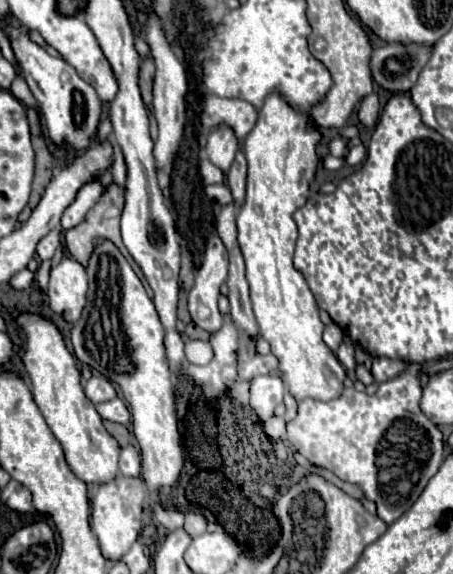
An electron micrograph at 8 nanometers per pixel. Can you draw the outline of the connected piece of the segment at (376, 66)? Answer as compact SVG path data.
M383 45L371 53L371 77L387 93L409 93L429 55L431 49L419 45Z

